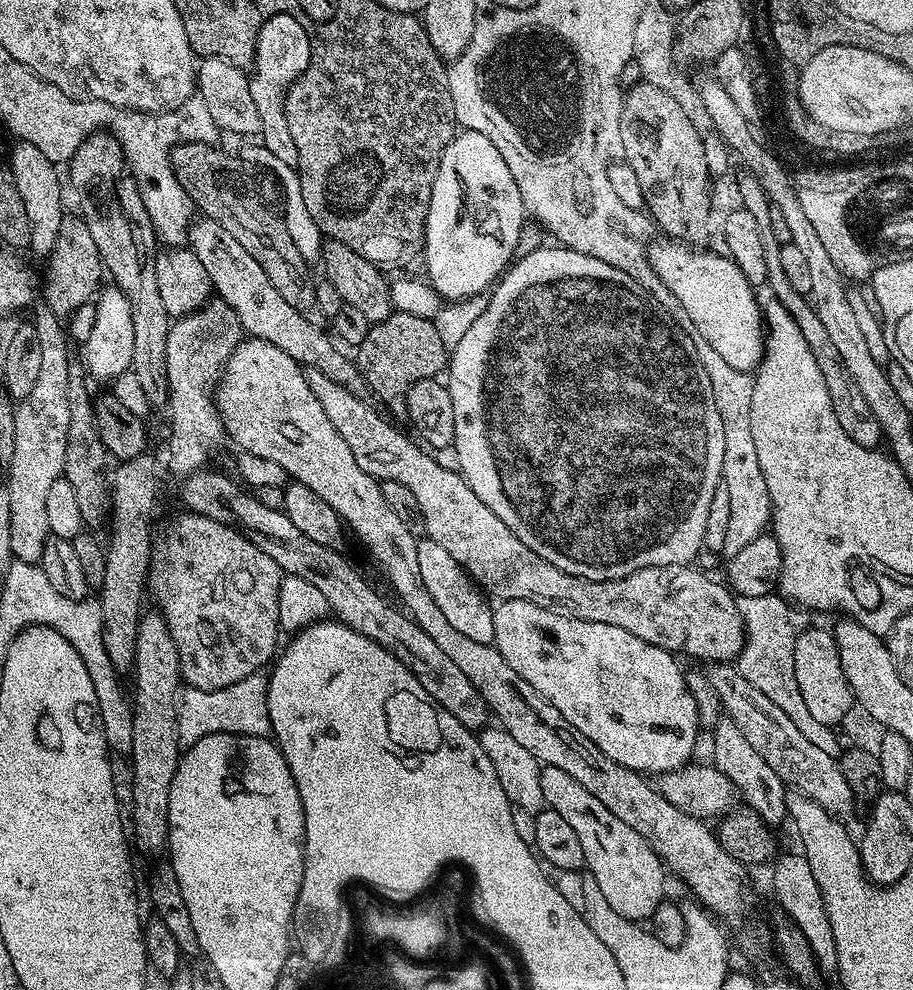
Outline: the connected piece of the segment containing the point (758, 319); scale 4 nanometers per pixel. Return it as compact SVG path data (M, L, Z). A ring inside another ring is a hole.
M671 238L660 239L649 243L648 261L678 298L682 312L688 315L687 323L700 331L699 339L722 354L722 362L730 362L739 372L751 373L764 359L764 325L753 285L746 282L736 263L719 251L704 252L708 250L697 250Z

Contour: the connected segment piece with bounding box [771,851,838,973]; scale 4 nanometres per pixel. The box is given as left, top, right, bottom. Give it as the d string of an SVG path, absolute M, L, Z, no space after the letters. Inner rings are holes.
M796 852L775 857L771 865L772 888L776 891L777 902L784 907L784 912L788 915L785 917L802 932L810 950L816 955L819 971L835 973L838 968L838 957L834 946L834 930L830 930L831 922L826 914L826 906L822 902L822 890L818 890L818 882L814 882L814 874L810 871L807 855Z

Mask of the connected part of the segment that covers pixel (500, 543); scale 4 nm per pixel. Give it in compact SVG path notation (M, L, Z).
M309 371L307 378L310 390L314 390L314 398L318 398L322 410L326 410L326 418L330 418L334 430L338 430L346 446L350 446L354 462L358 462L358 466L362 466L362 470L366 470L366 474L375 480L402 482L402 486L407 486L422 509L426 536L438 542L455 562L460 563L489 597L496 596L497 601L525 600L543 608L555 608L586 622L622 626L622 630L630 630L630 634L681 657L693 656L696 660L707 662L732 662L739 656L744 645L744 623L737 597L721 581L720 585L718 581L712 580L716 578L709 573L695 566L677 566L669 569L643 568L613 580L587 580L566 574L525 546L510 530L510 526L506 526L506 522L502 522L502 518L498 518L498 514L494 514L494 510L490 510L490 506L486 506L486 502L482 502L474 490L470 490L459 471L451 472L440 466L431 451L421 447L411 435L403 436L386 417L379 416L362 400L364 398L361 395L346 390L346 386L334 382L334 378L326 378L326 374L321 372Z

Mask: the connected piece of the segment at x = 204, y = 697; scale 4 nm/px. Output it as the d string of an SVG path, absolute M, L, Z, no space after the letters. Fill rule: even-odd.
M263 671L246 674L242 682L226 686L222 690L198 690L187 686L181 687L176 706L176 732L184 732L184 746L198 742L210 734L238 734L239 736L272 736L270 710L268 709L268 678Z

